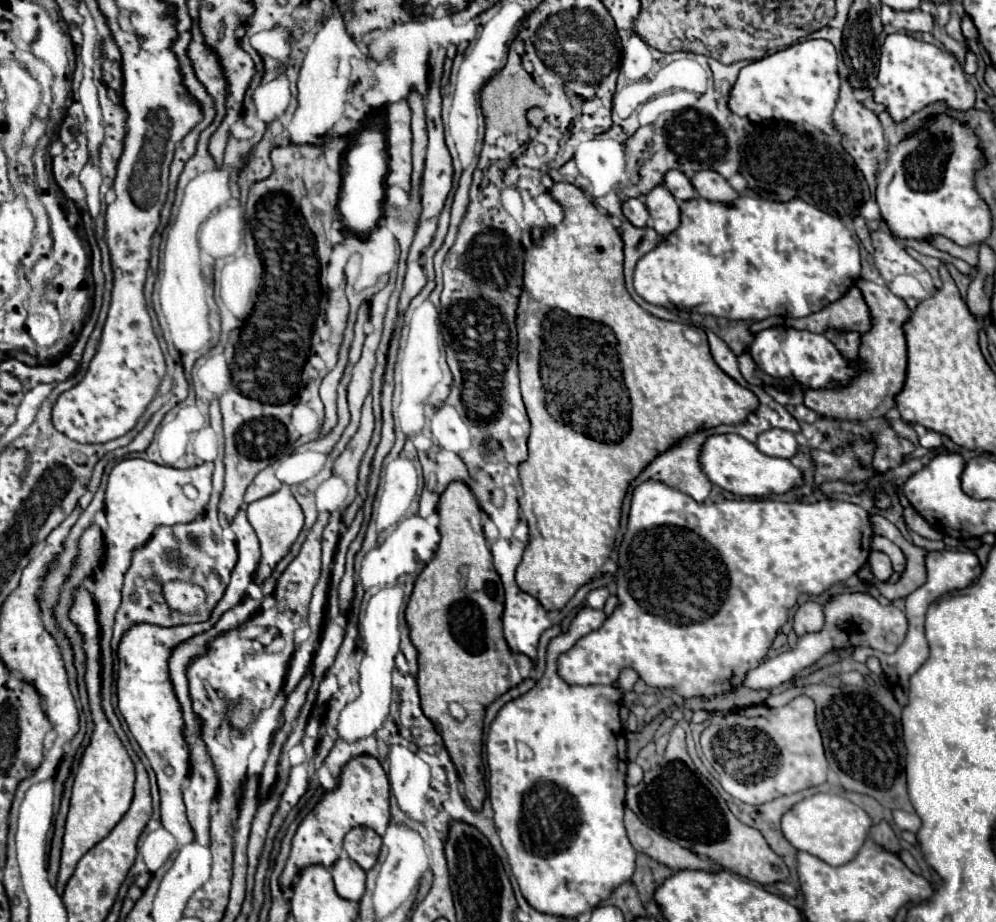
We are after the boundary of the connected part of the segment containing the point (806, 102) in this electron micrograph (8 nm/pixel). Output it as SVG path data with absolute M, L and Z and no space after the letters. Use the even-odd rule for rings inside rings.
M805 40L785 50L779 50L771 56L765 56L757 62L747 64L739 72L739 78L731 90L729 108L739 116L759 116L759 118L771 116L771 118L789 120L789 122L805 120L827 134L835 134L831 132L831 112L837 104L837 96L839 96L839 74L837 74L837 52L833 44L827 40Z

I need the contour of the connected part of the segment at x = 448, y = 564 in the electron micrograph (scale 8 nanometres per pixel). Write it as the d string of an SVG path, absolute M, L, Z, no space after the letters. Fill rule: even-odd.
M451 482L447 490L441 494L437 514L441 520L439 522L441 542L435 552L435 558L423 568L423 572L415 580L413 594L405 608L405 620L409 626L409 638L413 646L417 648L417 658L419 658L417 686L419 686L421 710L435 724L435 730L443 738L443 744L459 772L459 778L463 780L467 804L475 812L479 812L487 796L485 780L483 780L483 762L481 762L485 708L491 702L495 702L501 694L505 694L507 690L521 684L529 676L533 662L523 654L513 654L503 638L503 622L501 622L503 586L493 568L491 550L481 530L481 510L471 490L463 482ZM451 702L457 702L465 708L467 718L463 722L457 722L453 716L449 716L447 706Z

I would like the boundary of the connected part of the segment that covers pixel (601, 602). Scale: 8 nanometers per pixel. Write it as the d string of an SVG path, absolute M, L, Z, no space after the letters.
M606 587L592 590L586 598L586 604L594 609L603 609L610 596Z

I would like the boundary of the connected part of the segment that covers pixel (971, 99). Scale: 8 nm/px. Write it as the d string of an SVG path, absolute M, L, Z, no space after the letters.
M891 34L881 48L875 100L885 104L895 120L903 120L937 100L947 102L955 110L967 110L975 104L975 90L967 82L961 64L949 52L907 34Z

